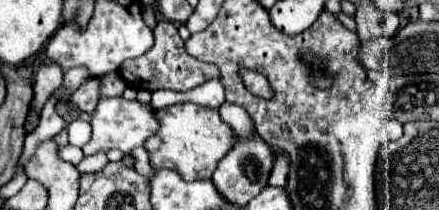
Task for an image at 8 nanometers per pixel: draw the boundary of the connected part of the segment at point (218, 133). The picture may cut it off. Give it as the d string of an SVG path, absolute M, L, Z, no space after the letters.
M185 102L173 104L167 108L154 110L155 118L159 118L159 132L147 140L145 150L149 152L149 162L153 170L169 168L179 172L185 180L195 178L211 178L215 166L221 158L225 158L227 150L235 144L235 134L231 126L227 126L217 110L201 108L197 104Z

